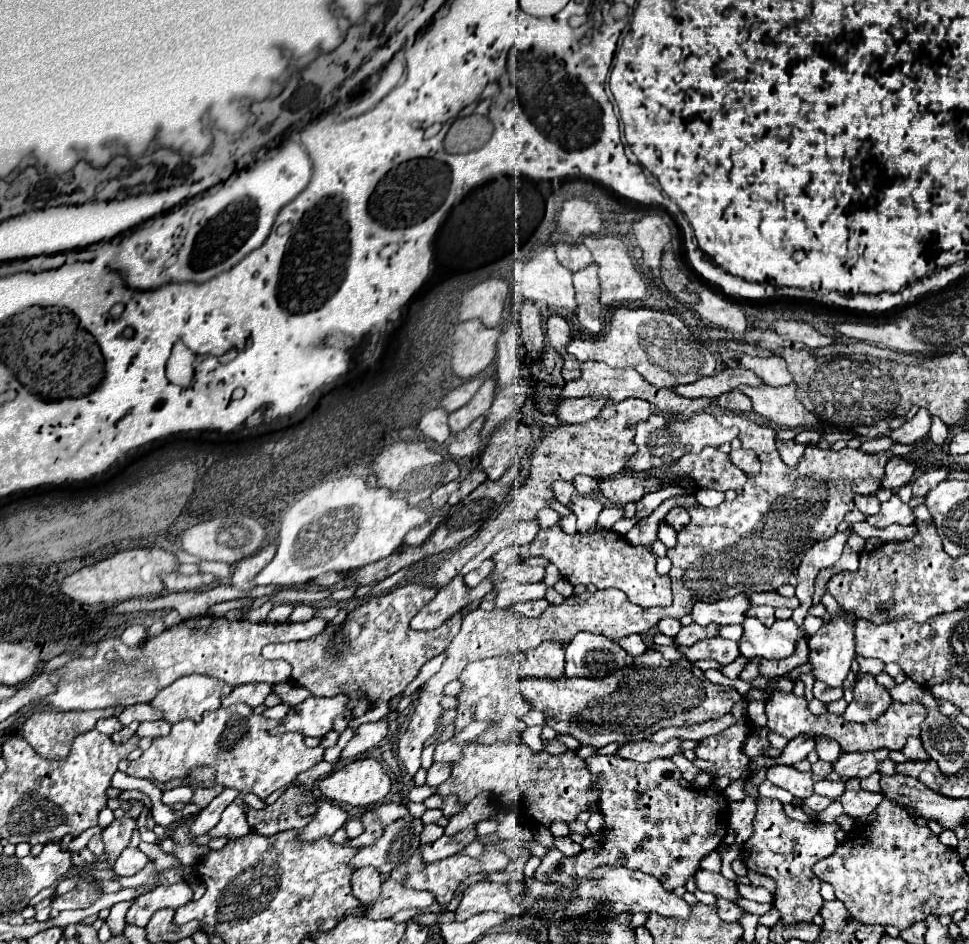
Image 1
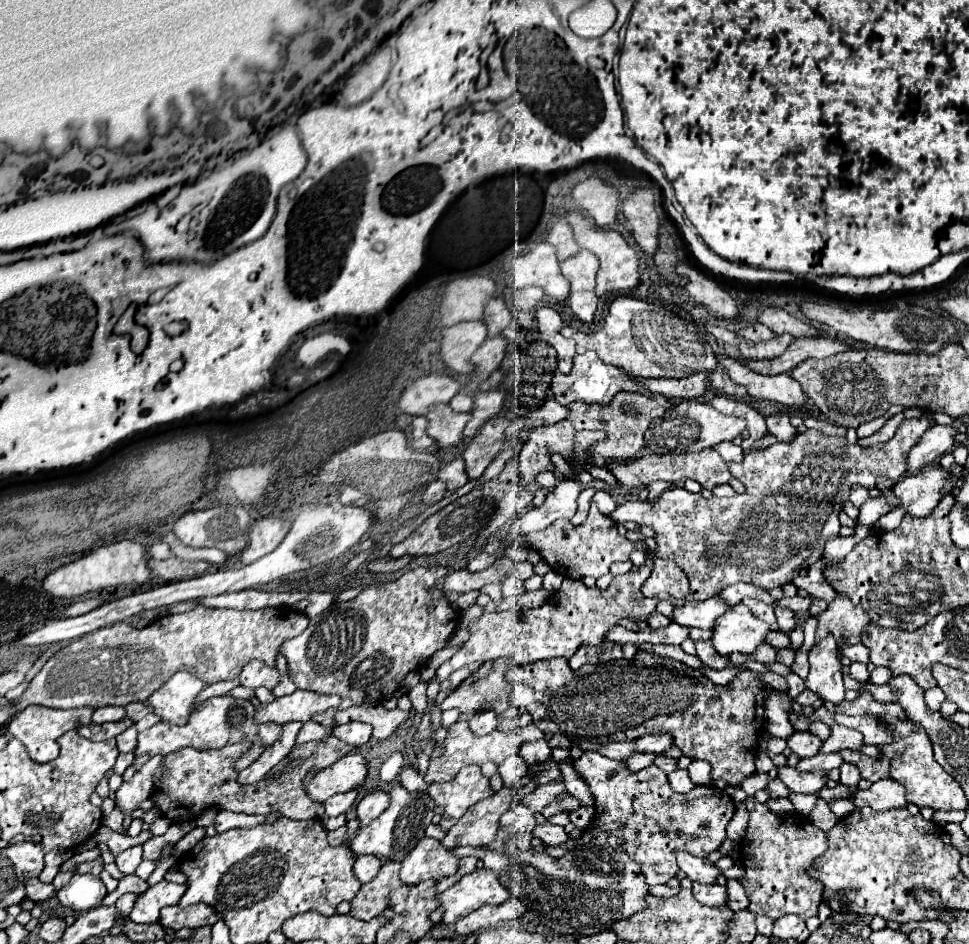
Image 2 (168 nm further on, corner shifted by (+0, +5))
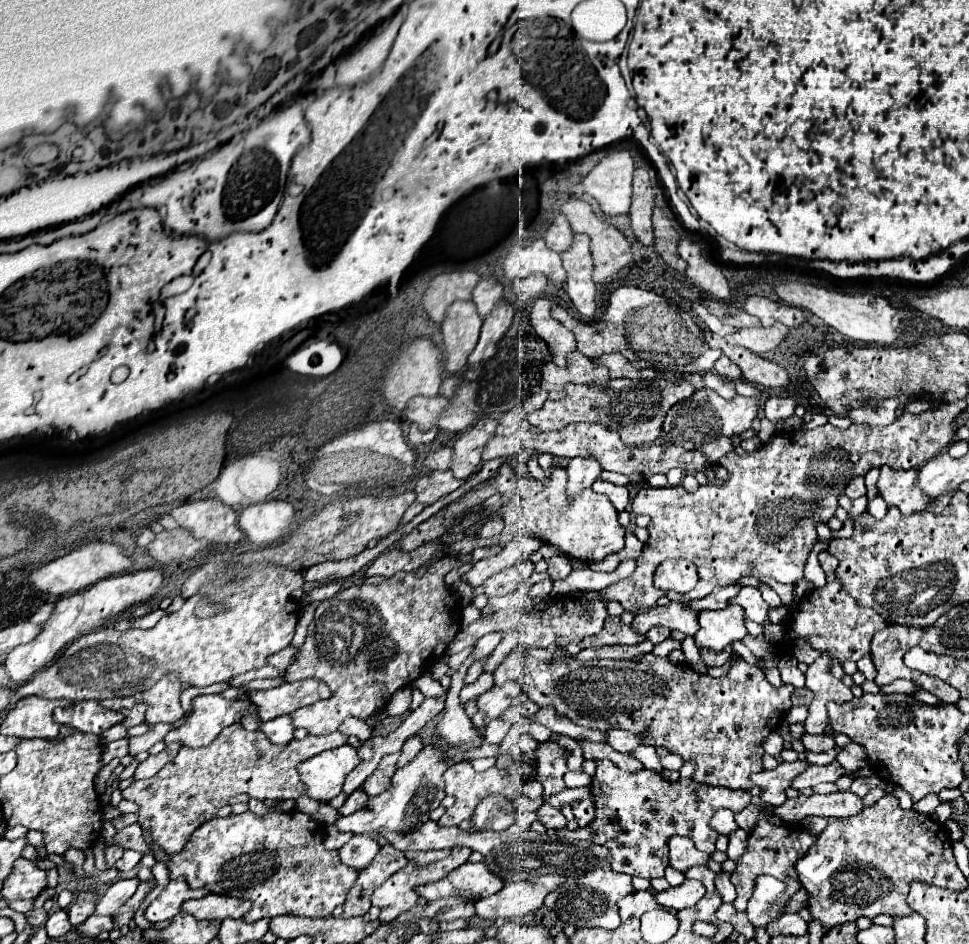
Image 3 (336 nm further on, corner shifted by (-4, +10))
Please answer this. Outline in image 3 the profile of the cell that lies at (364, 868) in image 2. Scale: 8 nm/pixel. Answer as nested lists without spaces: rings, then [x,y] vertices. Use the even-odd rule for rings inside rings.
[[[354,834],[340,848],[340,860],[342,860],[342,864],[360,870],[360,868],[366,868],[374,860],[378,850],[380,850],[380,844],[378,844],[378,840],[374,836]]]

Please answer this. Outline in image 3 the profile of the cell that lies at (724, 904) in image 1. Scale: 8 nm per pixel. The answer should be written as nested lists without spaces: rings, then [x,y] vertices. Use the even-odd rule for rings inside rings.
[[[696,866],[696,868],[688,868],[688,872],[684,872],[686,878],[696,878],[700,880],[708,892],[714,892],[714,872],[708,866]]]

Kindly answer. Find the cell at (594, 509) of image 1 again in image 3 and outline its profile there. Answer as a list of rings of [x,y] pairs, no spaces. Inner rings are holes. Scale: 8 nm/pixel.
[[[592,456],[576,457],[568,462],[566,472],[568,472],[568,496],[576,496],[584,488],[592,486],[592,482],[600,476],[602,468],[600,464],[596,464],[596,460],[592,460]]]

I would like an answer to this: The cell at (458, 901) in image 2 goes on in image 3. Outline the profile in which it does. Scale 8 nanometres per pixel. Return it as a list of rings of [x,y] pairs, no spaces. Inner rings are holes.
[[[466,862],[458,866],[452,874],[448,874],[444,880],[416,886],[416,892],[424,896],[428,902],[442,896],[454,896],[454,894],[478,900],[478,898],[486,898],[498,892],[502,886],[504,882],[498,876],[494,876],[484,866],[484,862],[478,862],[478,864]]]

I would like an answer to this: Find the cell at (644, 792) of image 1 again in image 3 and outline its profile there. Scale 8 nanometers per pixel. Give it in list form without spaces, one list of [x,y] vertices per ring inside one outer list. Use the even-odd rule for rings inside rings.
[[[600,760],[596,764],[598,764],[598,768],[596,768],[596,774],[592,778],[592,796],[594,796],[594,804],[596,804],[596,818],[586,828],[576,828],[574,832],[568,832],[564,828],[560,832],[572,840],[590,840],[594,844],[606,846],[612,870],[624,872],[630,876],[640,876],[646,880],[654,880],[654,878],[664,876],[664,870],[668,866],[668,838],[672,838],[674,834],[688,836],[694,840],[694,846],[698,850],[712,854],[716,850],[714,842],[718,838],[718,834],[708,824],[712,814],[720,806],[730,808],[732,812],[740,812],[752,800],[750,792],[746,792],[746,790],[730,790],[730,788],[722,788],[722,786],[698,784],[690,778],[680,778],[678,782],[668,782],[658,772],[652,772],[652,770],[642,770],[636,774],[624,772],[610,760]]]

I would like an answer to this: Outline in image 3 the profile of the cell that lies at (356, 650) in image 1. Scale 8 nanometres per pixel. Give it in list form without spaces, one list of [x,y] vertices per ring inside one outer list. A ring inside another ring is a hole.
[[[442,556],[428,568],[424,578],[416,578],[414,572],[398,572],[378,586],[354,584],[338,592],[334,598],[324,600],[316,608],[314,620],[308,626],[308,636],[298,652],[298,660],[286,668],[284,678],[288,682],[304,678],[324,680],[332,692],[332,698],[320,700],[290,714],[294,728],[306,728],[308,734],[320,736],[336,732],[342,720],[348,716],[366,720],[374,712],[386,708],[386,704],[398,688],[412,684],[422,672],[436,664],[460,630],[460,602],[444,584],[444,576],[456,566],[460,566],[460,560],[452,556]]]

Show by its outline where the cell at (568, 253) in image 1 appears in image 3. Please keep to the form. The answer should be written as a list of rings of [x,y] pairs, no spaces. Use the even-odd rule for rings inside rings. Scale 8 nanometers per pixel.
[[[556,214],[554,222],[548,226],[548,230],[544,234],[544,240],[546,242],[554,242],[556,240],[558,242],[558,252],[564,252],[564,248],[568,248],[572,244],[572,236],[574,236],[574,232],[572,232],[566,216],[564,214]]]

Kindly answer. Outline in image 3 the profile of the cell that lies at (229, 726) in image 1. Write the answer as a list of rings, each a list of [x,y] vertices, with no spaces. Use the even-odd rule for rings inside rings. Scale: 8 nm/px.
[[[220,694],[196,696],[192,700],[192,716],[176,730],[170,730],[164,742],[182,742],[186,746],[210,744],[222,728],[240,722],[240,718],[252,708],[250,700],[226,700]]]

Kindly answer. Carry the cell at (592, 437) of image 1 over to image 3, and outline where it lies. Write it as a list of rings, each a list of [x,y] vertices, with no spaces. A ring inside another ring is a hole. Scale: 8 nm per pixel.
[[[618,378],[612,380],[608,390],[596,388],[594,384],[568,384],[566,398],[558,402],[544,402],[544,406],[530,414],[530,424],[542,432],[560,430],[572,422],[596,422],[616,430],[622,436],[622,442],[628,446],[640,446],[654,442],[662,434],[662,424],[666,412],[680,400],[686,400],[694,394],[696,386],[688,380],[680,384],[664,378],[656,380],[628,380]]]

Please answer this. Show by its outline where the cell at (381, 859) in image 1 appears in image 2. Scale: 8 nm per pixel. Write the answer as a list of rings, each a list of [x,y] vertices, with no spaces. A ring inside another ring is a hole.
[[[398,785],[390,789],[390,807],[368,827],[362,827],[358,835],[350,841],[354,855],[376,855],[382,861],[400,861],[412,851],[424,837],[426,827],[434,817],[434,801],[428,793],[410,793]]]

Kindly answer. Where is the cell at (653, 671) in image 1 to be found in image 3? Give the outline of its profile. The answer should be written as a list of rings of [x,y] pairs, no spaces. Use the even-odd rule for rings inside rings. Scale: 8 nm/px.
[[[518,646],[508,654],[508,658],[494,670],[494,682],[500,686],[506,680],[516,680],[530,700],[534,700],[540,708],[552,704],[560,716],[568,716],[574,724],[610,730],[620,728],[632,732],[650,746],[664,746],[670,754],[682,756],[684,762],[694,762],[696,772],[692,780],[748,790],[752,786],[750,774],[762,772],[762,740],[778,728],[788,710],[792,708],[790,696],[794,692],[792,686],[782,684],[780,688],[772,686],[764,672],[740,658],[730,664],[728,674],[720,678],[710,678],[708,674],[698,674],[686,664],[672,664],[668,658],[658,658],[652,652],[636,656],[632,660],[590,660],[580,662],[576,658],[564,658],[558,662],[550,662],[556,646],[548,648],[522,648]]]

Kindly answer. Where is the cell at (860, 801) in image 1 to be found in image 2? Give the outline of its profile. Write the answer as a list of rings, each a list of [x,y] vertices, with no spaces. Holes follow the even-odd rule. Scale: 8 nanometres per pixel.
[[[844,763],[842,767],[840,767],[840,783],[842,785],[846,785],[846,787],[858,787],[858,783],[860,783],[860,769],[856,767],[856,765],[852,765],[852,763]]]

